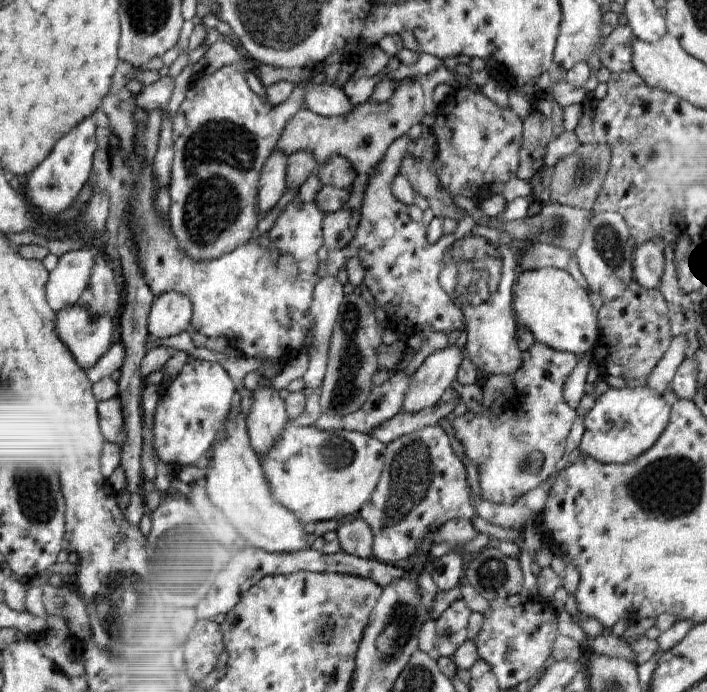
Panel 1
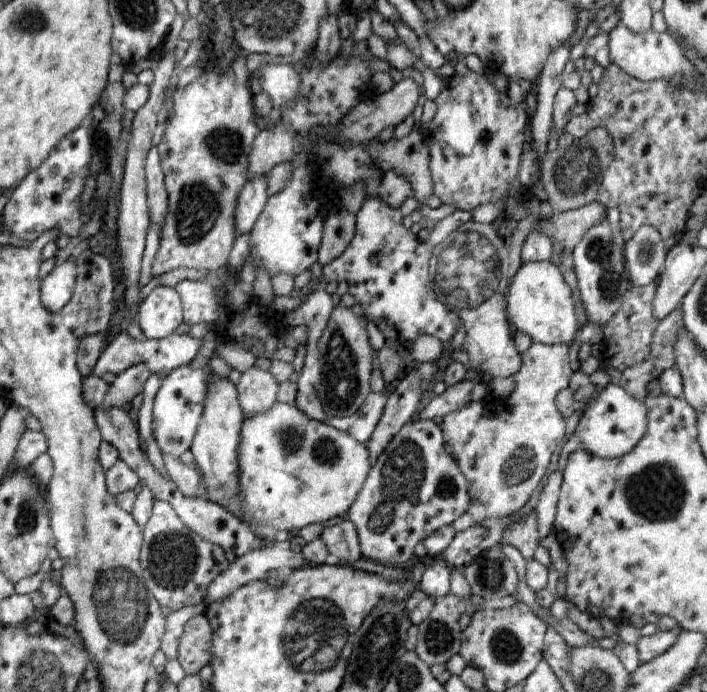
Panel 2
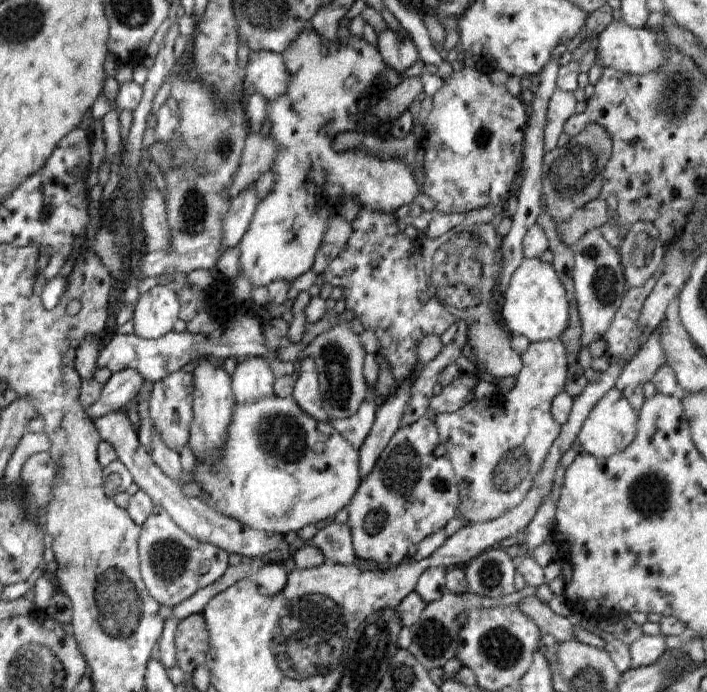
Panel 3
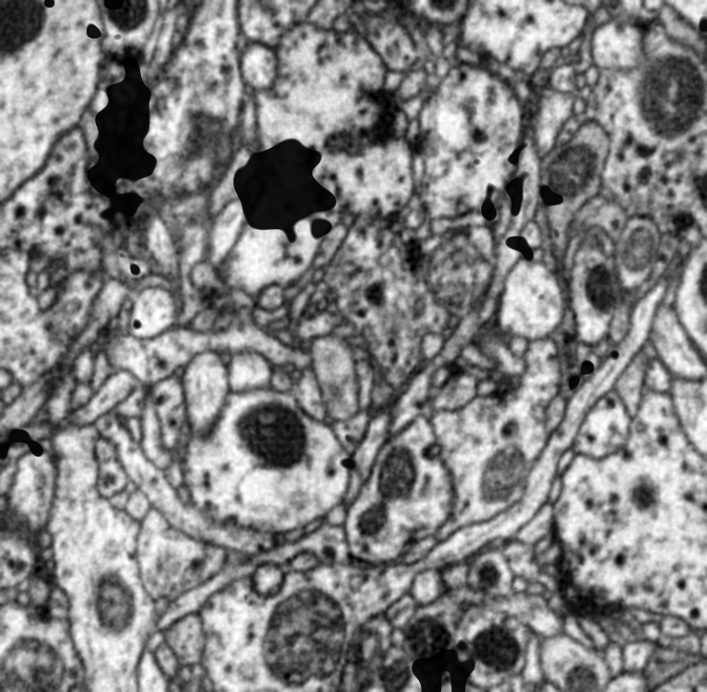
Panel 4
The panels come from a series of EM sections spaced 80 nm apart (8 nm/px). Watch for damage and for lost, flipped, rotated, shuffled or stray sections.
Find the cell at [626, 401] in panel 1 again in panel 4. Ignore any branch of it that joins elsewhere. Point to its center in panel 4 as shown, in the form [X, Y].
[608, 426]

